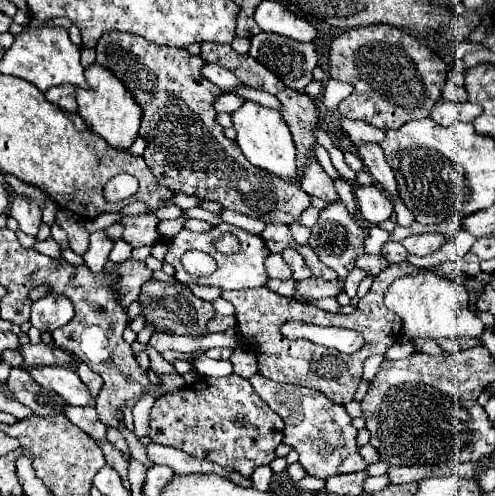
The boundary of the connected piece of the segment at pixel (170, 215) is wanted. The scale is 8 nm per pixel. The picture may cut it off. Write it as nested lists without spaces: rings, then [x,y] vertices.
[[[170,205],[152,211],[159,219],[176,219],[182,215],[183,210],[176,206]]]

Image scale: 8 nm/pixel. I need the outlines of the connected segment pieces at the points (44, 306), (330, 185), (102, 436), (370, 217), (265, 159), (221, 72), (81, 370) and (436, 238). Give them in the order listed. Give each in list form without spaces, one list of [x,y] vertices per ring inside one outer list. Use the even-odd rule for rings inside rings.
[[[48,294],[32,304],[32,326],[40,332],[52,332],[66,326],[74,316],[72,302],[62,294]]]
[[[310,162],[306,166],[306,172],[304,172],[304,178],[302,178],[302,184],[300,188],[310,194],[310,196],[316,196],[324,202],[338,202],[338,192],[336,192],[336,186],[334,186],[334,180],[322,170],[322,166],[318,162]]]
[[[66,406],[64,408],[66,418],[82,428],[86,434],[90,434],[96,442],[106,440],[106,426],[98,420],[98,414],[94,408],[80,408],[80,406]]]
[[[356,186],[356,200],[362,218],[372,226],[390,220],[394,214],[394,204],[376,186]]]
[[[244,100],[244,104],[230,114],[232,116],[232,126],[238,132],[238,146],[242,148],[244,156],[262,170],[268,170],[284,180],[292,180],[298,170],[296,170],[296,150],[294,150],[294,142],[290,136],[288,126],[282,120],[282,114],[278,110],[272,108],[264,108],[252,100]]]
[[[204,64],[202,74],[210,82],[214,82],[220,90],[232,90],[232,88],[240,86],[240,80],[236,76],[232,76],[232,72],[228,72],[228,70],[224,70],[224,68],[216,66],[216,64]]]
[[[84,362],[78,364],[78,376],[80,376],[80,380],[88,386],[90,396],[96,398],[98,392],[100,392],[100,388],[102,388],[102,378],[100,378],[100,376],[90,368],[90,366],[86,366]]]
[[[428,232],[428,234],[416,234],[416,236],[408,236],[402,240],[402,246],[416,256],[428,256],[436,250],[440,250],[440,246],[448,240],[446,234],[440,232]]]

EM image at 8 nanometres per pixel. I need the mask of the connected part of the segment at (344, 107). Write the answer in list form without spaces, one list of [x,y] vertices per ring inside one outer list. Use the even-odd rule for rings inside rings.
[[[380,24],[352,28],[334,38],[328,50],[328,76],[354,86],[354,92],[338,106],[342,116],[388,130],[430,116],[432,106],[442,98],[448,68],[410,32]]]

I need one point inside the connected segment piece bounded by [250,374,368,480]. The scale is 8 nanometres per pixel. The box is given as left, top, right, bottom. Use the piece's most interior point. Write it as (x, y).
(321, 432)

